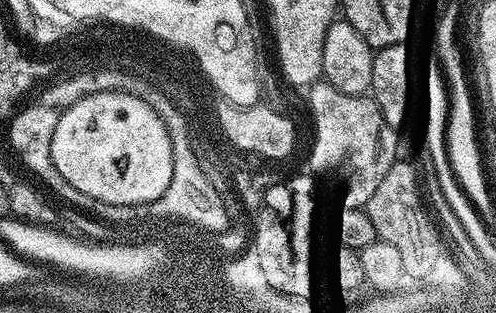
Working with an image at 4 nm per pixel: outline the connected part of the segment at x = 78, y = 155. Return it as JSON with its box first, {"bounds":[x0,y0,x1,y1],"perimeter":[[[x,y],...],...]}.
{"bounds":[51,90,173,208],"perimeter":[[[119,90],[88,95],[60,111],[51,141],[51,160],[71,188],[79,188],[79,192],[91,196],[94,203],[106,202],[114,208],[144,208],[159,200],[159,196],[167,192],[167,184],[171,184],[173,153],[163,119],[150,103]]]}

